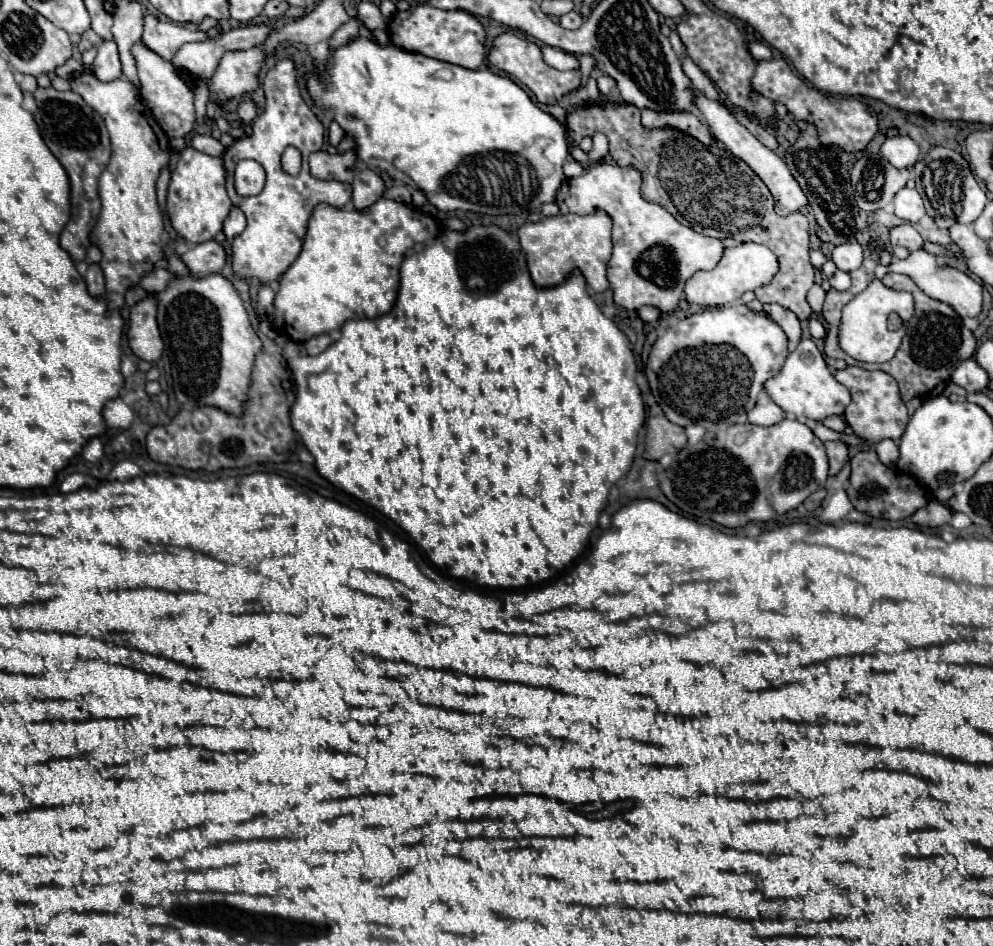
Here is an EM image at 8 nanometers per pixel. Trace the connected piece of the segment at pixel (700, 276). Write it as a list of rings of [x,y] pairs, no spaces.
[[[739,244],[737,248],[727,248],[723,258],[713,270],[699,270],[695,272],[685,284],[685,300],[697,306],[723,306],[733,304],[741,298],[743,292],[761,288],[773,280],[777,272],[777,256],[763,244]]]

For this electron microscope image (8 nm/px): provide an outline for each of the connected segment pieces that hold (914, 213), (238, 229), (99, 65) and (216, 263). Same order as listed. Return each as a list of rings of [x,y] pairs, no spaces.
[[[901,188],[897,194],[895,194],[895,214],[905,220],[905,222],[919,222],[923,216],[925,216],[925,206],[923,206],[923,200],[921,200],[921,194],[913,188]]]
[[[233,208],[225,220],[225,226],[223,226],[223,232],[227,236],[227,240],[233,240],[235,236],[239,236],[243,232],[243,228],[247,226],[247,220],[245,220],[245,214],[239,210],[239,208]]]
[[[113,40],[103,42],[97,48],[97,58],[91,70],[97,76],[97,80],[103,80],[103,82],[111,82],[121,76],[121,62],[117,54],[117,44]]]
[[[215,240],[191,246],[187,252],[181,254],[189,274],[193,278],[203,278],[209,274],[219,272],[225,266],[225,248]]]

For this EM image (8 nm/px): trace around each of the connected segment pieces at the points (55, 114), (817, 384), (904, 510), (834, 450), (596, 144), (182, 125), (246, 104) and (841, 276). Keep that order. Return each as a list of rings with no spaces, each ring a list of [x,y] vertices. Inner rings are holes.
[[[37,88],[35,90],[35,122],[39,132],[53,152],[53,156],[63,164],[65,172],[69,174],[71,182],[71,220],[61,232],[61,246],[69,252],[73,262],[81,262],[85,258],[89,246],[89,230],[95,218],[99,216],[101,202],[97,194],[97,180],[109,162],[111,146],[109,146],[109,132],[103,124],[103,118],[73,90],[57,92],[55,88]]]
[[[805,338],[803,342],[803,352],[801,348],[797,348],[795,352],[789,352],[783,368],[779,370],[777,376],[773,376],[771,380],[767,380],[767,396],[787,414],[795,414],[799,416],[807,416],[813,420],[825,420],[827,416],[841,416],[843,410],[847,408],[847,404],[851,402],[851,394],[847,392],[847,388],[843,384],[839,384],[835,380],[835,376],[831,374],[831,370],[825,364],[825,358],[821,354],[821,350],[815,346],[813,340]]]
[[[873,448],[855,454],[851,458],[851,468],[853,470],[851,470],[847,494],[849,494],[853,508],[859,512],[865,512],[865,514],[877,516],[877,518],[885,518],[885,520],[903,520],[929,502],[925,490],[919,488],[911,476],[899,472],[897,468],[887,468],[879,460],[879,456],[875,454]]]
[[[825,442],[827,448],[827,456],[829,456],[829,474],[837,474],[843,464],[847,462],[849,454],[847,454],[847,446],[843,442]]]
[[[597,132],[593,137],[593,146],[589,153],[583,152],[579,146],[575,146],[573,150],[571,150],[571,156],[577,160],[577,162],[583,163],[591,163],[597,162],[603,159],[603,157],[608,154],[609,151],[609,143],[607,137]]]
[[[141,42],[133,46],[133,56],[137,60],[139,80],[141,80],[141,94],[145,104],[151,108],[157,124],[163,128],[163,132],[169,138],[183,138],[193,130],[195,122],[195,106],[193,106],[193,92],[191,88],[181,80],[175,66],[149,48],[145,48]]]
[[[243,100],[241,104],[239,104],[239,118],[241,118],[241,122],[245,122],[245,124],[249,124],[249,122],[253,122],[253,118],[255,118],[255,104],[251,102],[251,100]]]
[[[837,270],[837,272],[829,278],[829,282],[831,282],[831,288],[835,288],[835,290],[839,290],[839,292],[851,288],[851,278],[849,278],[849,274],[847,274],[847,272],[841,272],[841,270]]]

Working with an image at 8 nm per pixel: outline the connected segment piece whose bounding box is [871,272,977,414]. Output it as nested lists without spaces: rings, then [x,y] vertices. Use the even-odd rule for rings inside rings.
[[[889,272],[883,278],[885,286],[891,286],[895,290],[905,290],[909,294],[913,294],[915,300],[915,318],[923,316],[923,324],[919,326],[911,326],[907,330],[905,342],[901,344],[901,348],[897,350],[897,354],[883,364],[871,364],[871,370],[883,370],[887,374],[891,374],[901,390],[901,398],[909,408],[909,414],[913,414],[929,396],[939,396],[951,376],[953,364],[965,358],[971,358],[975,354],[975,338],[971,334],[971,330],[963,324],[963,320],[955,314],[955,310],[943,302],[937,302],[929,296],[925,296],[919,286],[903,274],[897,272]]]

